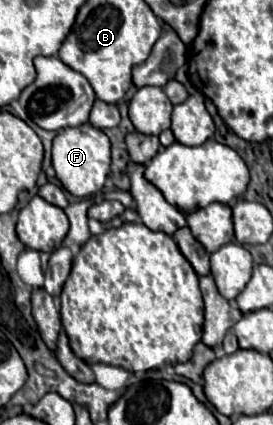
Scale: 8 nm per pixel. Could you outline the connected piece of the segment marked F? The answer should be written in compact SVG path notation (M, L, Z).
M81 124L77 128L61 130L53 140L53 168L61 186L77 198L87 198L99 192L105 186L111 166L109 148L111 148L109 138L99 128L93 128L91 124Z

